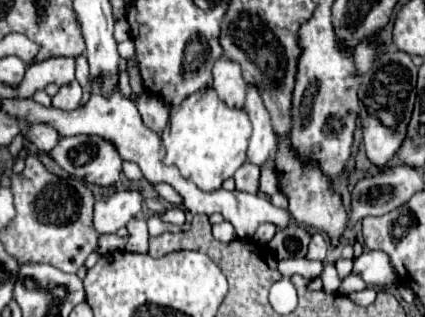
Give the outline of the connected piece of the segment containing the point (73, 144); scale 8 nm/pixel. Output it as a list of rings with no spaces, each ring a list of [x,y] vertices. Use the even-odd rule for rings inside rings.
[[[99,136],[61,138],[59,146],[47,154],[65,172],[99,186],[111,186],[121,176],[121,156],[115,146]]]

